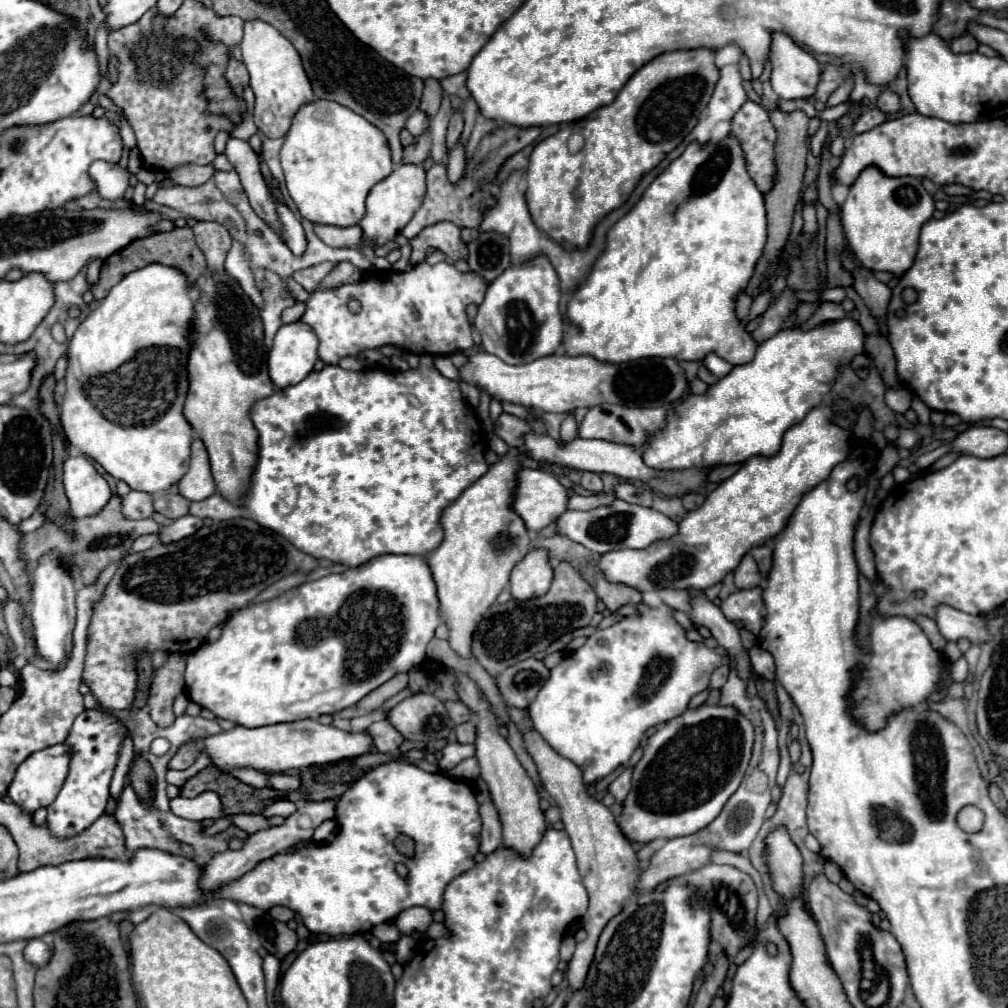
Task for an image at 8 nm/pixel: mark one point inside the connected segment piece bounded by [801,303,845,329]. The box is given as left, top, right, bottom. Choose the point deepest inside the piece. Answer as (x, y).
(827, 311)

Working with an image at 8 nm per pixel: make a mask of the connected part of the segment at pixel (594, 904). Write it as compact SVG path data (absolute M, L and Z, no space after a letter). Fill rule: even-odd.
M507 707L507 717L521 731L523 747L533 757L545 791L555 799L555 803L561 809L563 825L565 825L565 831L573 843L573 851L577 855L577 867L579 867L579 873L583 877L583 885L589 893L589 909L583 915L583 929L587 931L587 937L585 937L585 941L577 943L573 959L569 961L567 971L565 971L569 987L573 991L579 991L585 983L589 965L593 961L597 939L599 939L601 931L605 929L607 921L611 917L615 917L623 909L623 903L635 893L635 887L639 883L639 875L643 871L643 863L637 859L637 853L631 847L631 841L623 835L613 813L603 803L599 803L597 799L593 799L587 793L587 787L585 787L583 777L581 777L581 769L573 761L561 757L555 749L551 749L547 745L547 741L533 729L529 711L517 709L517 707Z

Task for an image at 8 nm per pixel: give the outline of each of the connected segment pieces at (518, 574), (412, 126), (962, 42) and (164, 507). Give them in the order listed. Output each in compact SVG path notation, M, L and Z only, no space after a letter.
M547 549L529 551L511 573L511 597L517 601L527 601L531 597L541 597L547 593L553 581L553 567Z
M417 109L415 113L411 113L411 115L407 117L405 129L407 129L413 137L419 137L419 135L423 135L425 131L429 131L429 125L431 125L431 119L429 119L421 109Z
M965 33L965 35L951 41L951 51L953 53L973 53L973 51L977 51L977 47L979 47L977 39L969 33Z
M163 493L163 495L155 497L153 505L155 505L155 511L159 511L161 515L165 515L169 519L179 519L189 513L189 501L183 495Z

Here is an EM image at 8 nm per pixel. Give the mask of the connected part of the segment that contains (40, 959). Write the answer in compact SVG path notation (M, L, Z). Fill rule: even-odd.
M31 939L25 947L25 957L27 961L31 961L33 965L37 967L43 967L47 965L47 961L51 959L51 951L49 951L49 945L43 943L41 939Z

